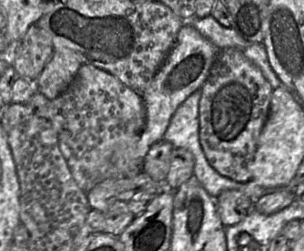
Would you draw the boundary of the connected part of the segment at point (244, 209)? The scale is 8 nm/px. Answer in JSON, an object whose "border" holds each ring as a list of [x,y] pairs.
{"border":[[[225,190],[215,198],[222,224],[233,226],[243,221],[255,208],[251,199],[239,190]]]}

